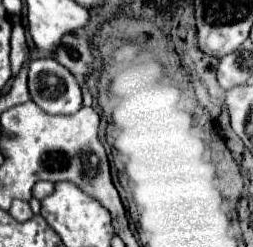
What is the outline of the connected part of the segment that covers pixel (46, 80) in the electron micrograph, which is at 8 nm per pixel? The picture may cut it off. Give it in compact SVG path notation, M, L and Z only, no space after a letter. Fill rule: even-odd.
M39 58L29 64L29 94L49 114L73 114L81 108L77 80L53 58Z

